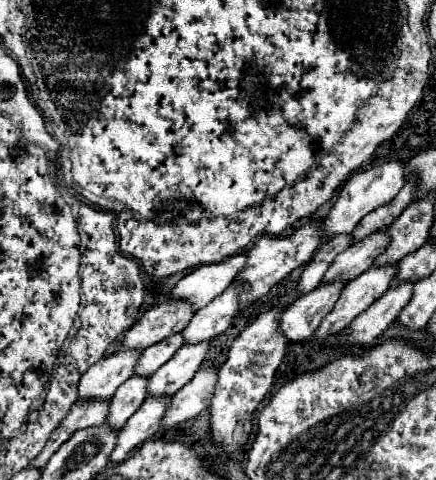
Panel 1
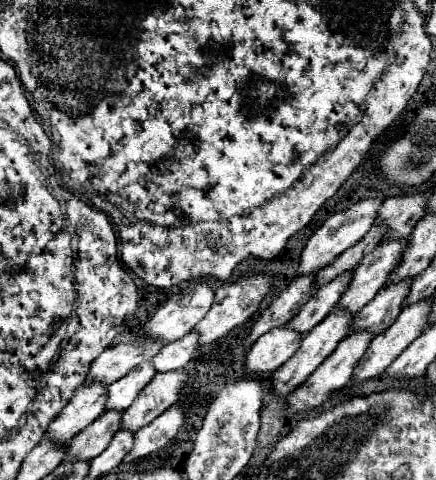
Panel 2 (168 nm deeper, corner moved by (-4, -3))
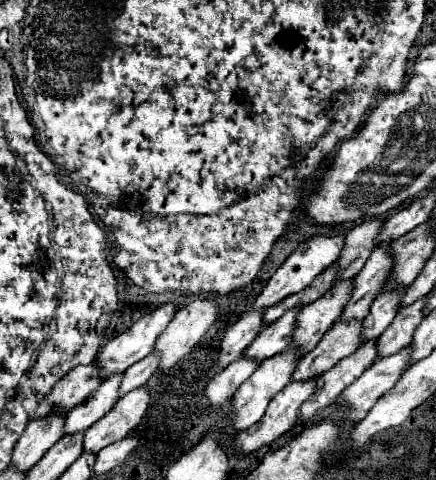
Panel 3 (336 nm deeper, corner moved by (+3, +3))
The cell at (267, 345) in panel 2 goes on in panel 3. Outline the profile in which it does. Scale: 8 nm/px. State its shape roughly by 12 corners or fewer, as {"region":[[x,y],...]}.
{"region":[[242,354],[204,390],[212,406],[230,402],[238,386],[260,366]]}

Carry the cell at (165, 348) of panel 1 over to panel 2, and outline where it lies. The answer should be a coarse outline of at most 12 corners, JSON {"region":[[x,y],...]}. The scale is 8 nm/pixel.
{"region":[[151,362],[135,366],[107,390],[105,412],[123,412],[155,376]]}

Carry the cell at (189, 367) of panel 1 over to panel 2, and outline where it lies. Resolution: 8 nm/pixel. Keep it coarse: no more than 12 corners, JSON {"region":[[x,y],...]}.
{"region":[[155,374],[121,416],[137,432],[179,400],[187,374]]}

